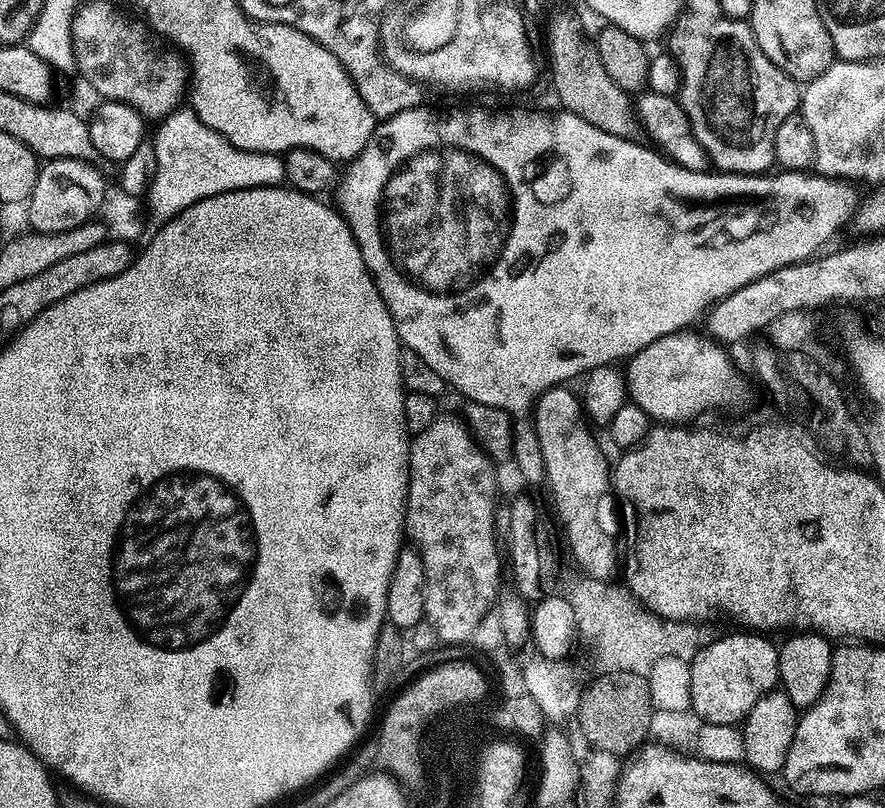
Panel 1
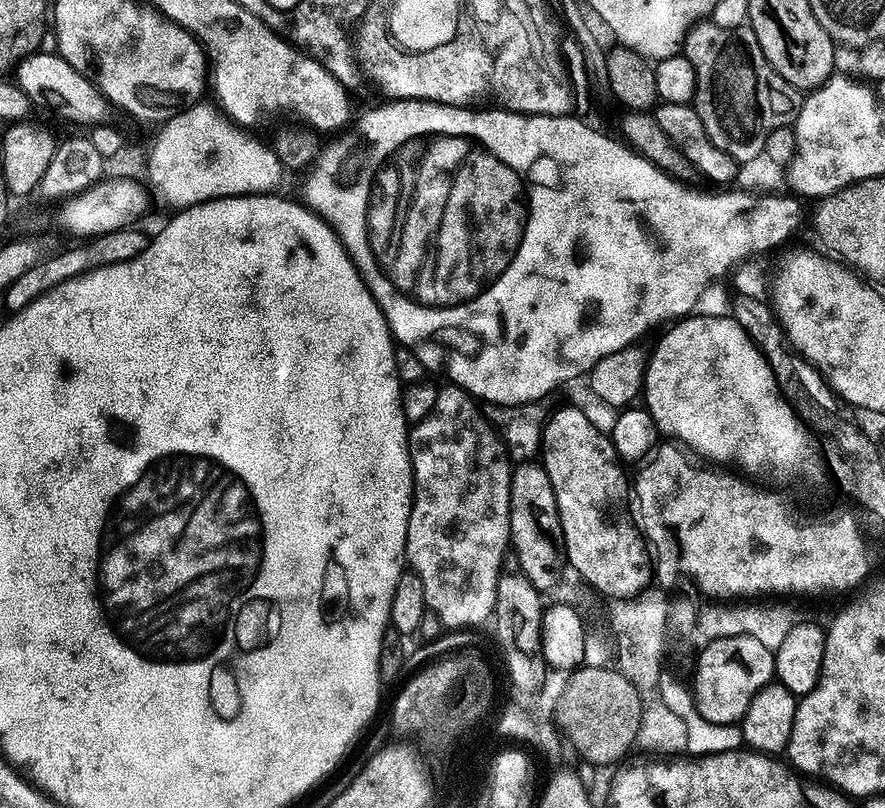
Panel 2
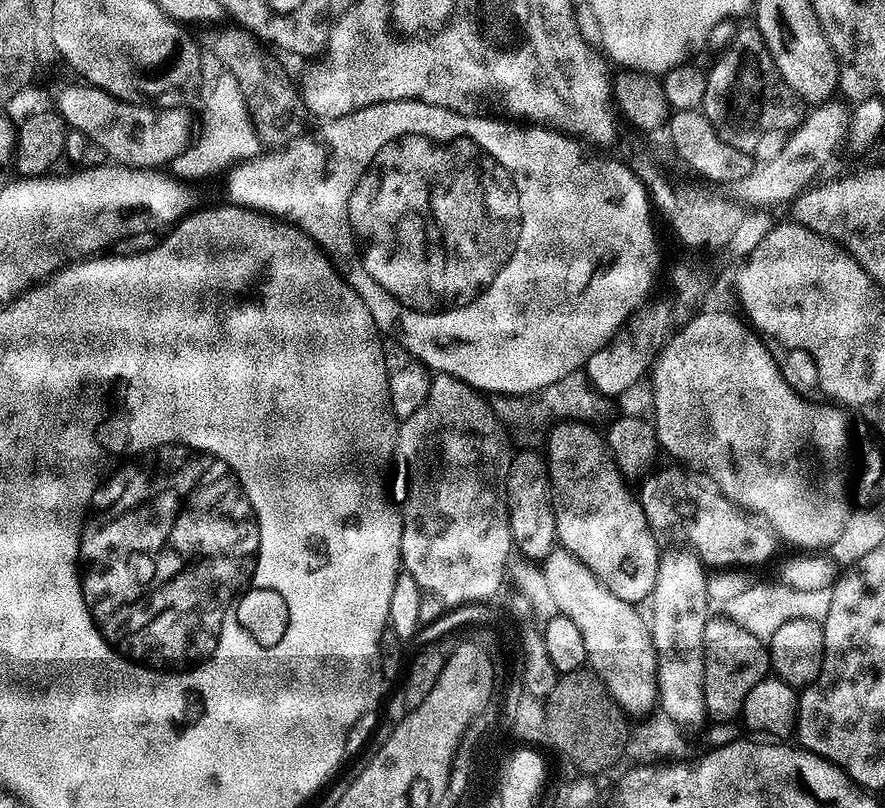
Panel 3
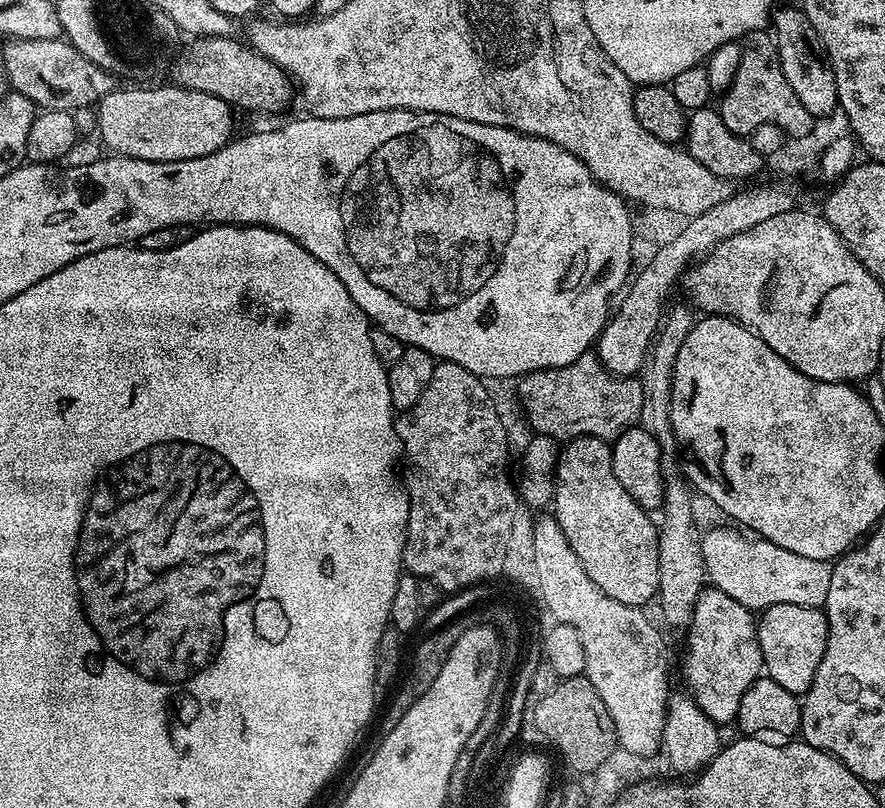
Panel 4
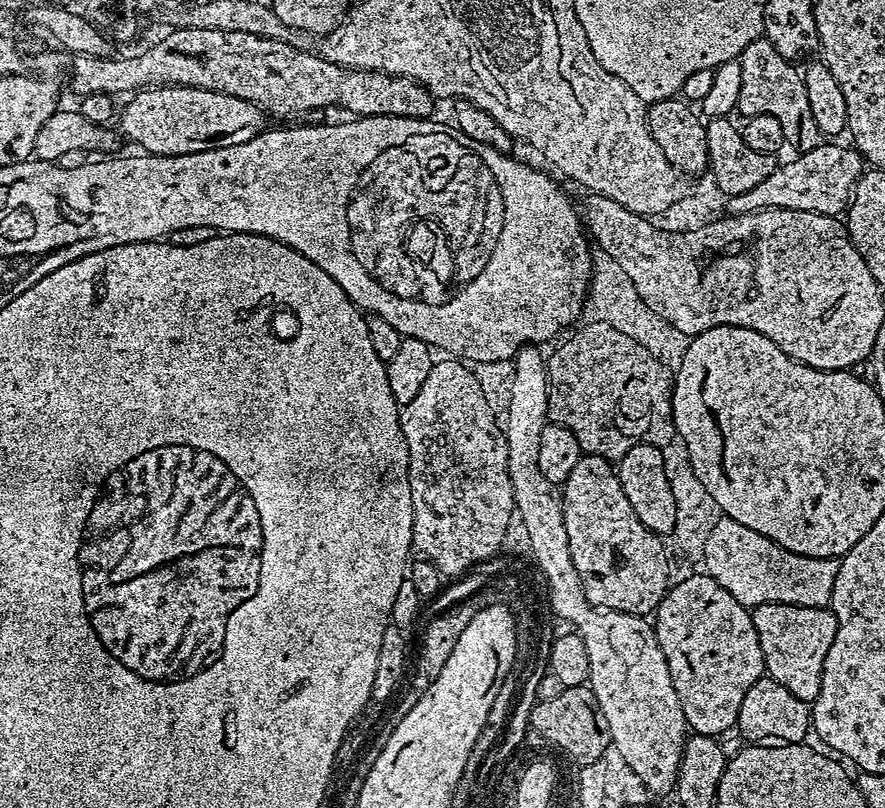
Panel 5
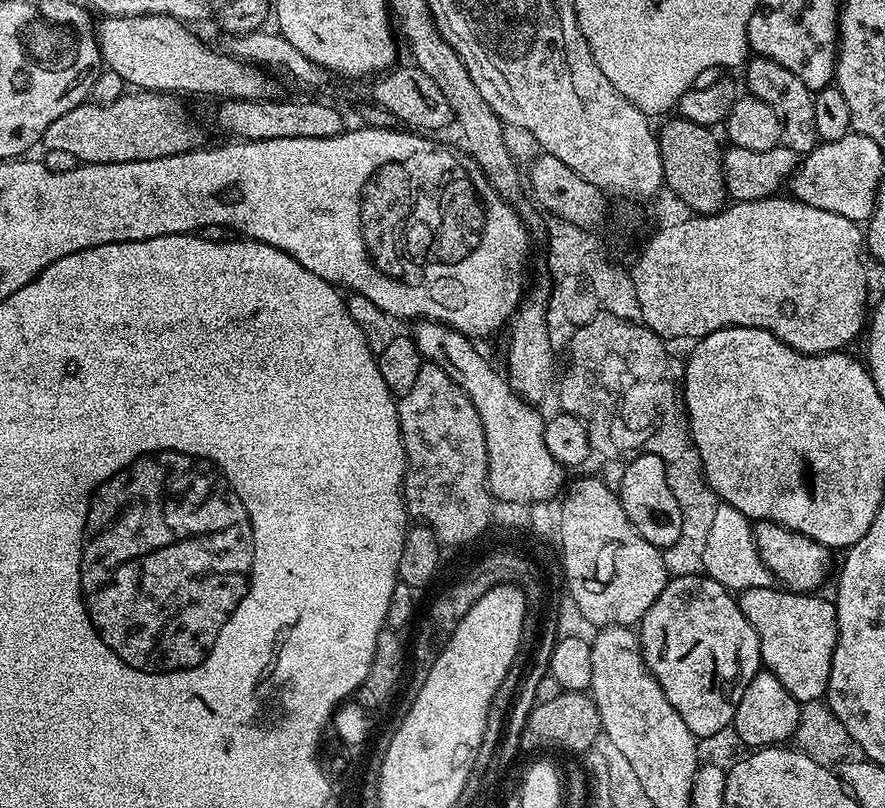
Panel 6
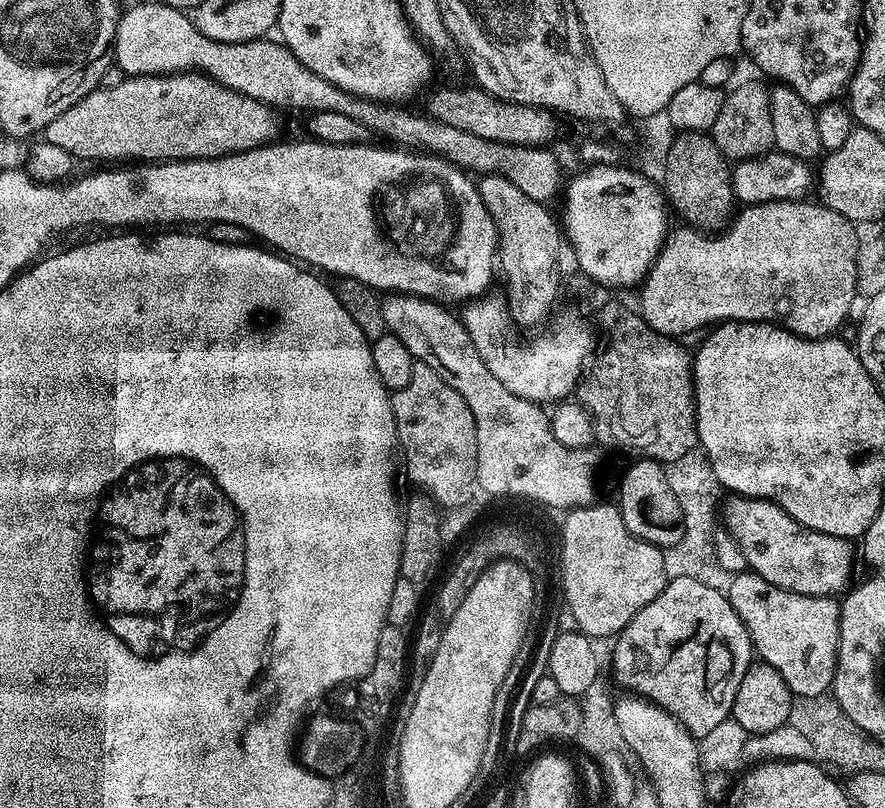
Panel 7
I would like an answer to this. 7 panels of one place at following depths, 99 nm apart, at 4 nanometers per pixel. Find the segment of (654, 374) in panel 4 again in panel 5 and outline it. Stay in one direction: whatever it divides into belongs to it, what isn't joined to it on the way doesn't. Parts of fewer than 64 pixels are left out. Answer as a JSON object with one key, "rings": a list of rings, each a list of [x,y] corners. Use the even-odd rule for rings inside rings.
{"rings":[[[601,253],[595,264],[589,281],[589,294],[586,298],[588,310],[594,312],[594,319],[603,322],[608,326],[613,326],[614,330],[619,330],[622,334],[632,336],[636,342],[646,346],[656,356],[666,362],[679,361],[684,348],[689,341],[689,337],[682,334],[676,327],[668,324],[664,318],[659,318],[638,295],[638,290],[634,287],[634,282],[626,275],[626,270],[615,262],[612,256]]]}

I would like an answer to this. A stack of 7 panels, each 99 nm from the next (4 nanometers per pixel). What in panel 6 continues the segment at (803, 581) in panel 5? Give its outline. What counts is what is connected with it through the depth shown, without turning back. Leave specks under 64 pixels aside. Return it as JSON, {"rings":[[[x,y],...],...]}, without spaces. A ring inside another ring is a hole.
{"rings":[[[724,501],[717,503],[714,516],[708,521],[703,566],[705,575],[732,592],[766,588],[774,578],[769,568],[761,561],[751,521],[740,510],[735,510],[734,506]]]}

